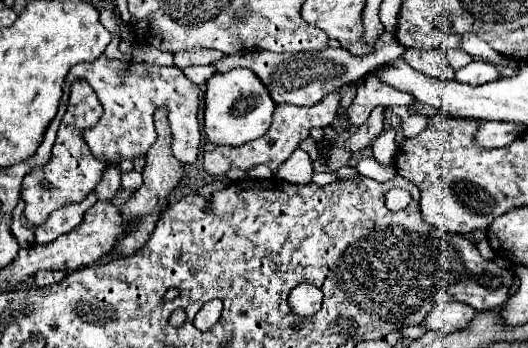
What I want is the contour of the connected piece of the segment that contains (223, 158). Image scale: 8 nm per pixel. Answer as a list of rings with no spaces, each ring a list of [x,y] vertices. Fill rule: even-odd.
[[[330,93],[326,99],[322,99],[318,105],[314,107],[298,107],[298,105],[278,105],[274,111],[274,123],[268,129],[266,135],[262,135],[260,139],[254,139],[246,145],[240,147],[230,147],[230,145],[222,145],[216,147],[210,153],[204,153],[204,169],[210,175],[224,175],[228,169],[238,167],[238,169],[252,169],[256,165],[266,165],[272,169],[272,173],[278,171],[278,167],[292,155],[294,149],[298,147],[298,143],[308,137],[312,127],[328,127],[338,113],[340,107],[340,93]]]

